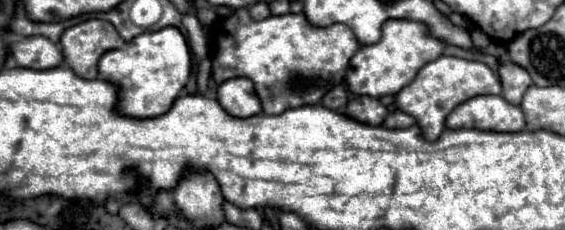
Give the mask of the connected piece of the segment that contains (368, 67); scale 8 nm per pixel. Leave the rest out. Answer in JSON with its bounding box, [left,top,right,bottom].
[346,19,446,95]

